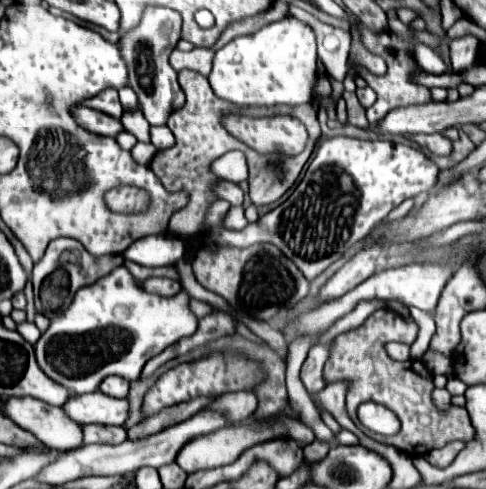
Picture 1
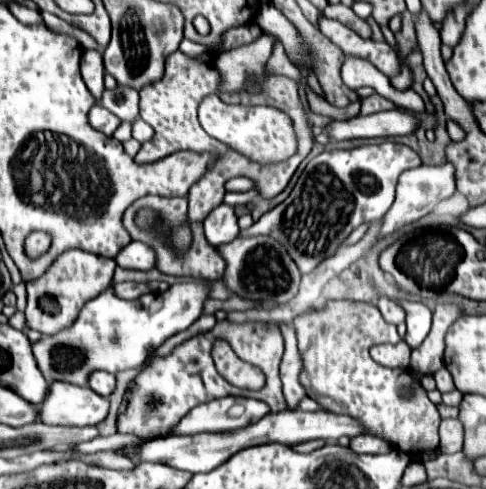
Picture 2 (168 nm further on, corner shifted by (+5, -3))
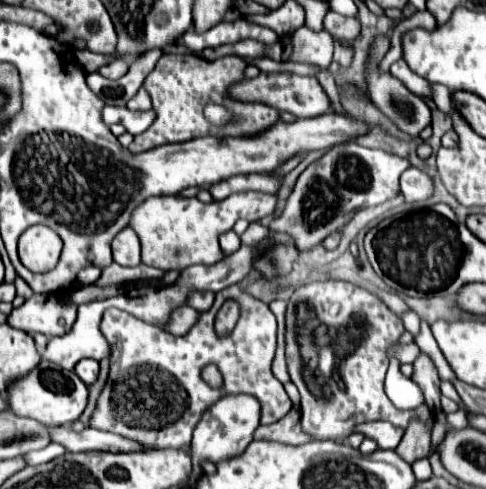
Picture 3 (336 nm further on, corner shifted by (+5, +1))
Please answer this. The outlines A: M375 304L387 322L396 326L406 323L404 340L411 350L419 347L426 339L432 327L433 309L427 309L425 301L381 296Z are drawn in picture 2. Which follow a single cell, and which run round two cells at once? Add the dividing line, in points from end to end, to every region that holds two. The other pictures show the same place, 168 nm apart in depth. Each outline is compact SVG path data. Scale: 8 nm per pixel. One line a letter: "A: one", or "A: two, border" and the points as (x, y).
A: two, border (391, 299), (402, 309), (405, 316), (404, 321)

